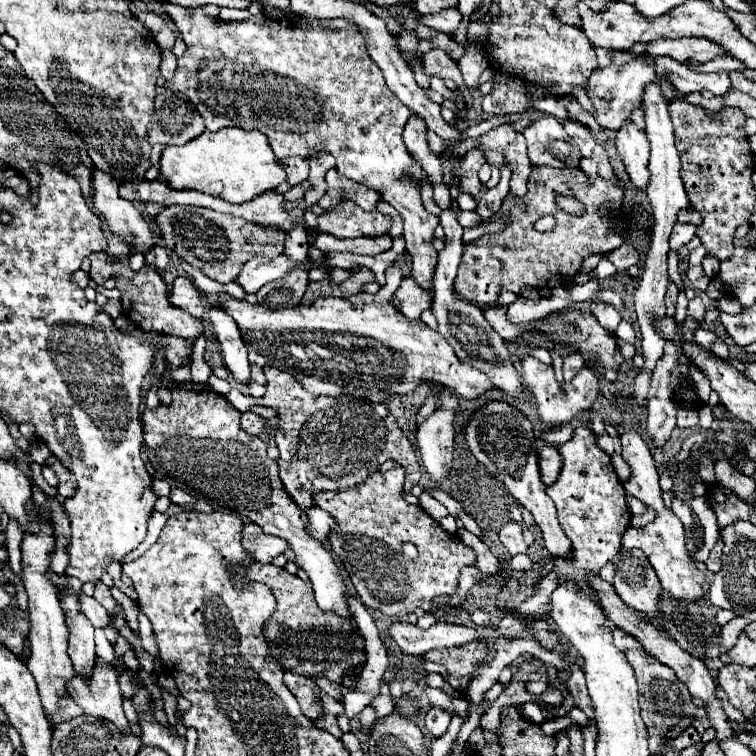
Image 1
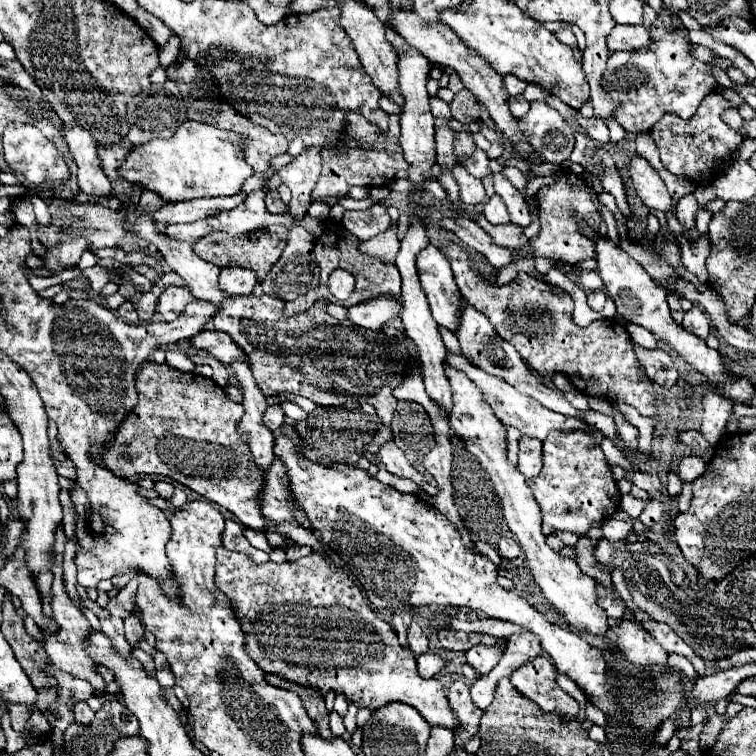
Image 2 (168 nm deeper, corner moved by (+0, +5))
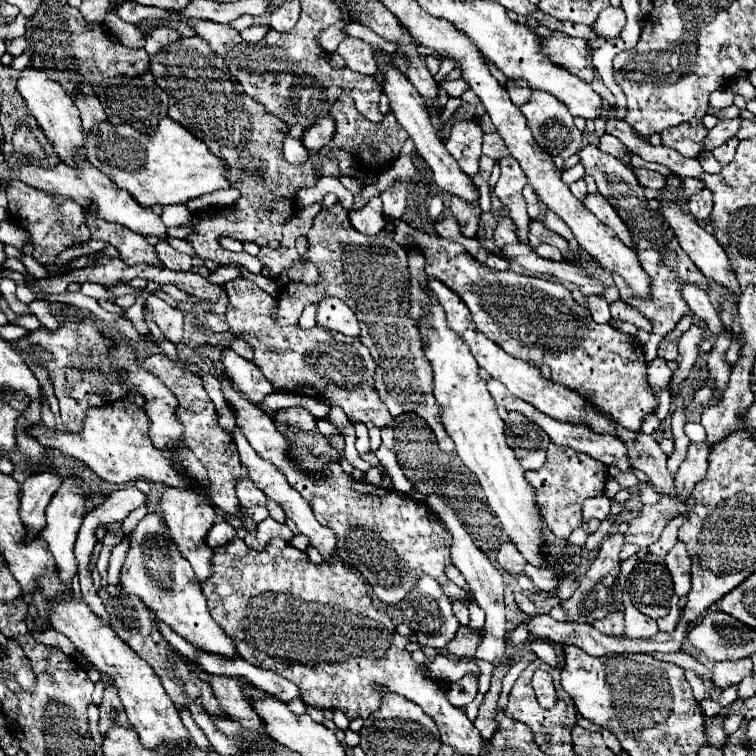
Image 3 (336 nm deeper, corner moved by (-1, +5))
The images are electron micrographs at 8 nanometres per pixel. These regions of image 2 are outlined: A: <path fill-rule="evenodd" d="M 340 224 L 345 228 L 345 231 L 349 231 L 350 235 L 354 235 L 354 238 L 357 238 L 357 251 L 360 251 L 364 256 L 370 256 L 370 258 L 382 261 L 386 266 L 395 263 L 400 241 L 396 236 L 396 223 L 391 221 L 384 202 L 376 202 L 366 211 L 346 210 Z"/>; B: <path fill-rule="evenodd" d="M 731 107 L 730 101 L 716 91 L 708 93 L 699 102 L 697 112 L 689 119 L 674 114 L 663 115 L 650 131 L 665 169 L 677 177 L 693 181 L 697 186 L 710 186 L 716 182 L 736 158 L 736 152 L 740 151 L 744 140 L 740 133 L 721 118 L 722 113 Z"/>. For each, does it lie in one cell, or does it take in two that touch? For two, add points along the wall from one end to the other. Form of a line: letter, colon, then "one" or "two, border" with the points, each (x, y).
A: two, border (392, 222), (390, 227), (371, 238), (358, 240)
B: one

